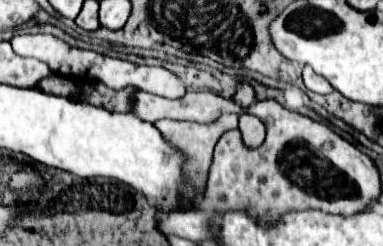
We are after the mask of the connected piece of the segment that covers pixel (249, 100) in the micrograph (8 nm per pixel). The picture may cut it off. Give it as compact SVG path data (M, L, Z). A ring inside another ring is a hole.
M240 85L238 91L236 91L236 95L234 95L234 101L240 103L242 107L252 105L254 103L254 91L252 91L252 87L250 85Z

